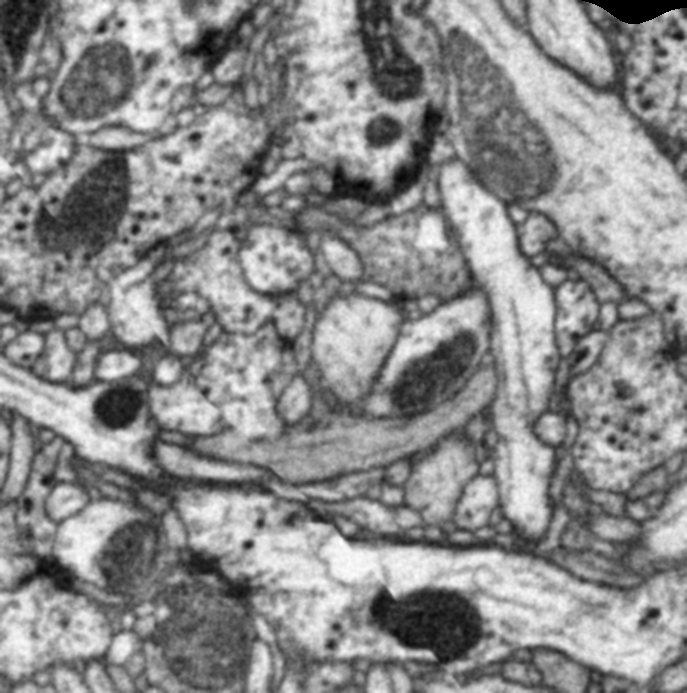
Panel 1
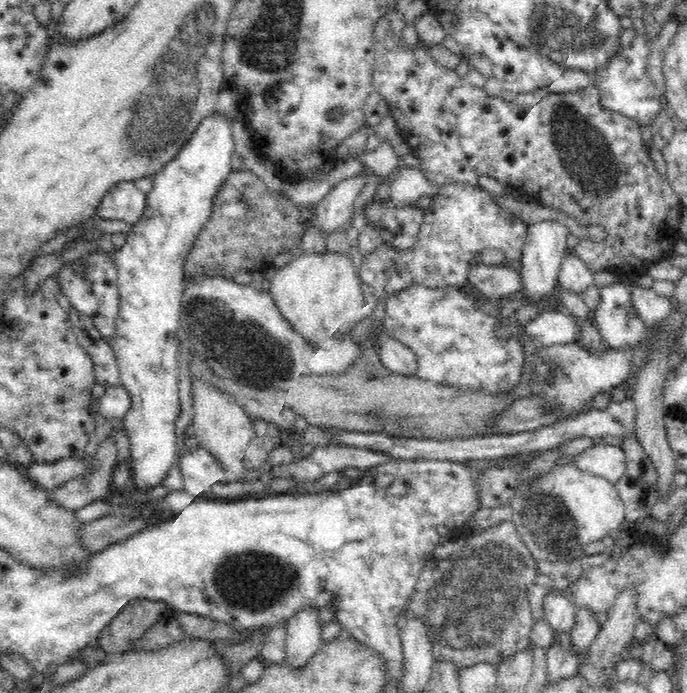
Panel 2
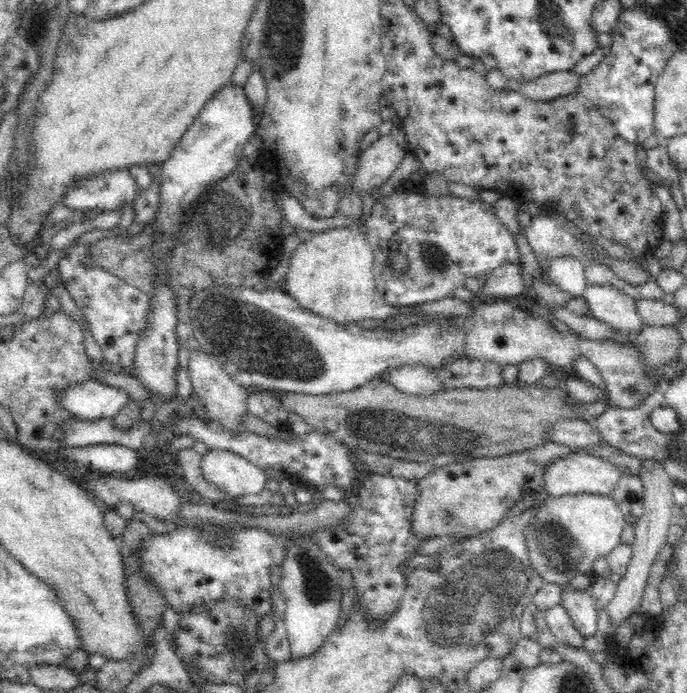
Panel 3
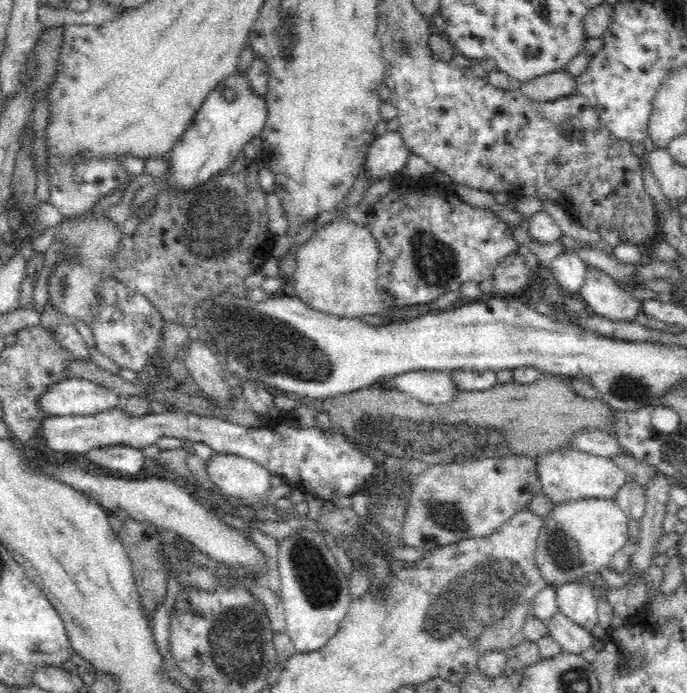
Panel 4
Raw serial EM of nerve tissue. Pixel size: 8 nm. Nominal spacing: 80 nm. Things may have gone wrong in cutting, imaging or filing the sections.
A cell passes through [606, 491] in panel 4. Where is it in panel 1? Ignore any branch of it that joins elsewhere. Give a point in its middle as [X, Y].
[65, 500]

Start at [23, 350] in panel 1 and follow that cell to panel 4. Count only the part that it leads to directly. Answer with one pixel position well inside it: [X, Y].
[661, 309]

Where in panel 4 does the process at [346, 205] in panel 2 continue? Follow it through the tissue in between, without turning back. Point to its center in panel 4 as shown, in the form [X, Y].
[388, 156]

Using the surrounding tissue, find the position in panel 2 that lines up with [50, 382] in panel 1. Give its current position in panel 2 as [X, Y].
[621, 341]

